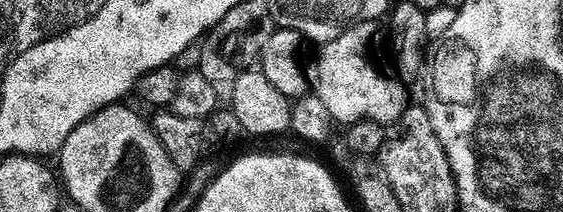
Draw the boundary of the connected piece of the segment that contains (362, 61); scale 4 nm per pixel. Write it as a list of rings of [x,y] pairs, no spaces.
[[[355,22],[343,27],[321,45],[318,69],[312,72],[312,76],[318,79],[317,96],[324,102],[332,120],[339,125],[349,126],[358,120],[375,120],[385,126],[394,126],[408,106],[406,92],[402,89],[405,87],[393,75],[385,76],[370,61],[370,52],[366,47],[374,36],[374,27],[370,22]]]

